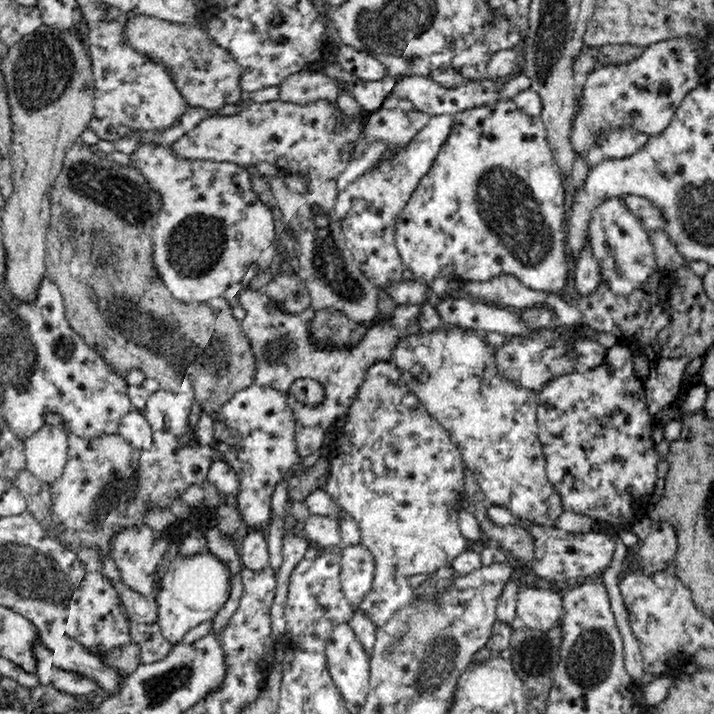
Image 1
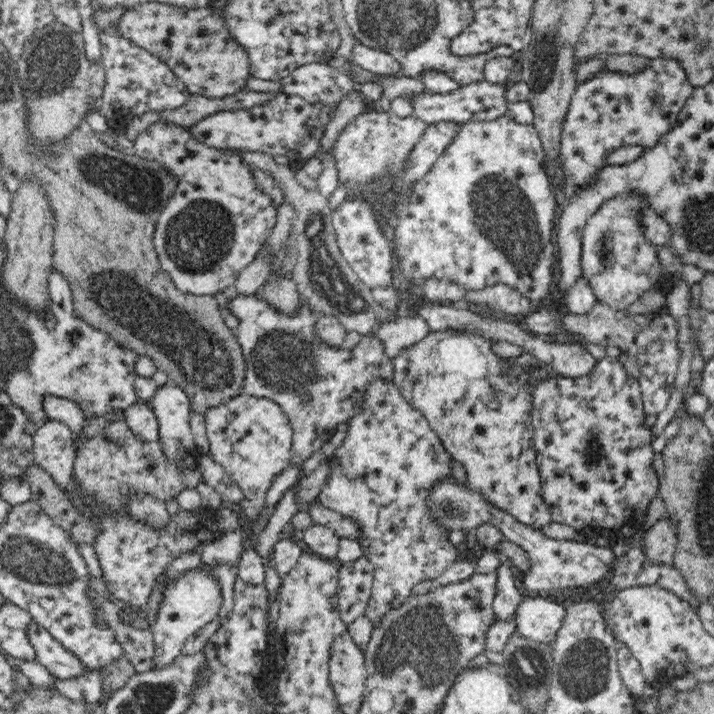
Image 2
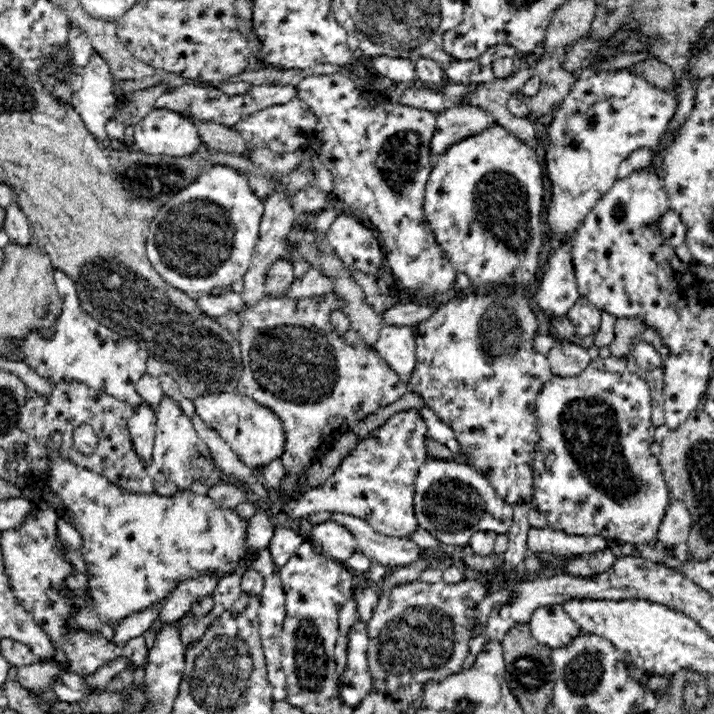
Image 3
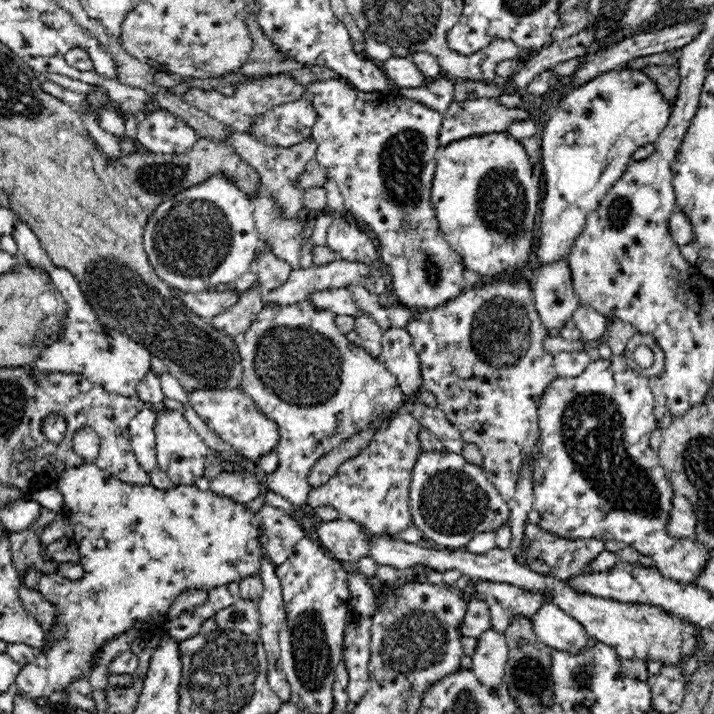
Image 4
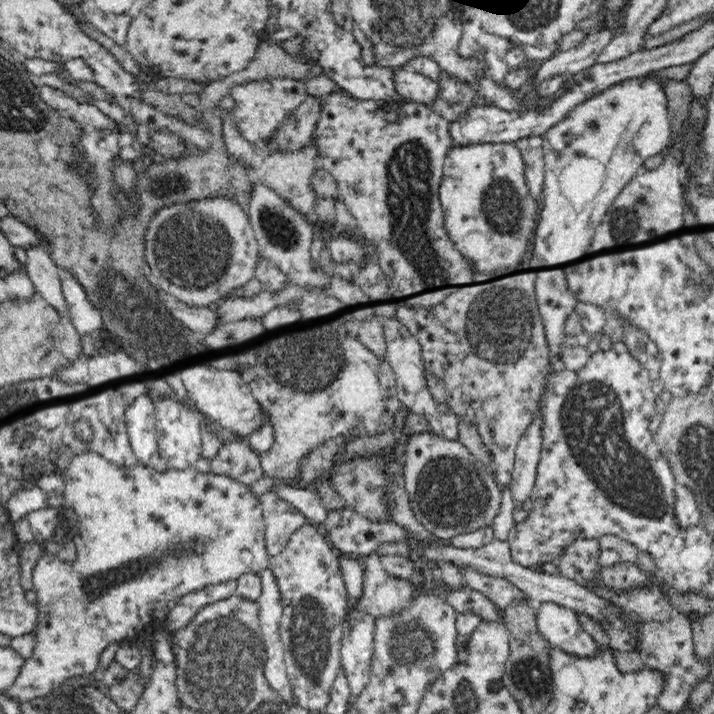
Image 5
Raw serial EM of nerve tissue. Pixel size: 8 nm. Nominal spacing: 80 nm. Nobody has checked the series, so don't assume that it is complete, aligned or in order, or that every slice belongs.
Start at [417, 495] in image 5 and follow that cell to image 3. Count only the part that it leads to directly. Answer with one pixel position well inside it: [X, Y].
[452, 501]

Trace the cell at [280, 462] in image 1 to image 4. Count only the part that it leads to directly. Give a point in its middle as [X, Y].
[232, 414]

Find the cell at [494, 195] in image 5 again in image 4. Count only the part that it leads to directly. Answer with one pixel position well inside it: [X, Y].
[486, 195]

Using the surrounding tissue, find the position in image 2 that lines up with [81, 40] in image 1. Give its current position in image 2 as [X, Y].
[86, 30]

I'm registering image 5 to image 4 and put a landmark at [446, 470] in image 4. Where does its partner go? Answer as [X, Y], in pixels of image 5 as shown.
[443, 461]

